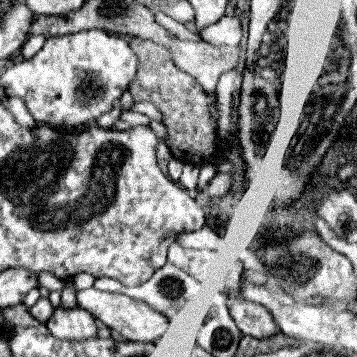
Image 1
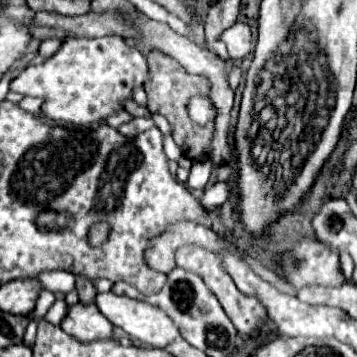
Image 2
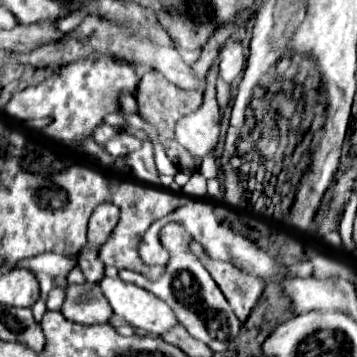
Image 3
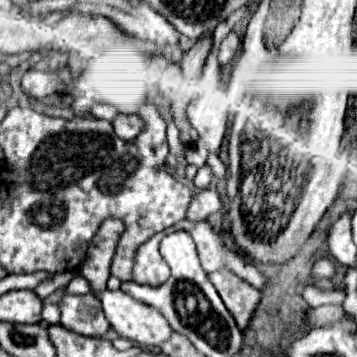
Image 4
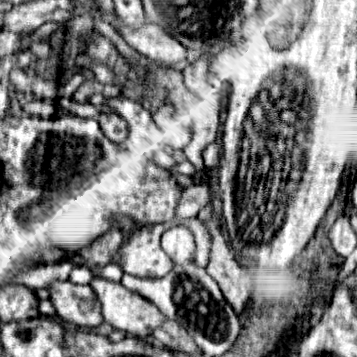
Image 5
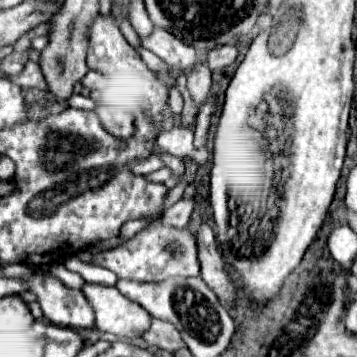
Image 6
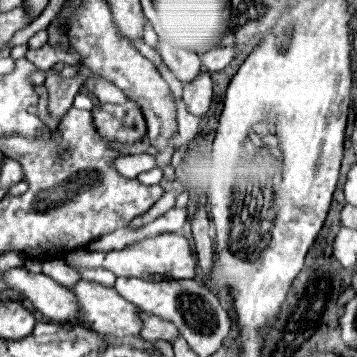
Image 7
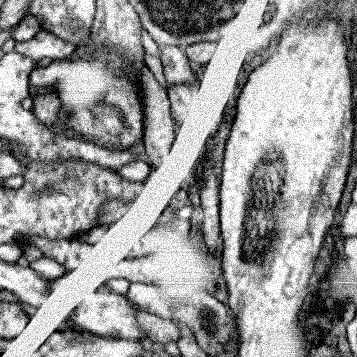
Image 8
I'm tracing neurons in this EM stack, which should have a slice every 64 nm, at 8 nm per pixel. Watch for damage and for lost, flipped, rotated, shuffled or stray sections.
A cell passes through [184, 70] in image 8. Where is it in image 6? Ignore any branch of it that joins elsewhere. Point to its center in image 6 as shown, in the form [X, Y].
[181, 57]

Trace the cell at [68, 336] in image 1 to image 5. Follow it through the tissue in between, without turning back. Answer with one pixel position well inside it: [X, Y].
[74, 304]

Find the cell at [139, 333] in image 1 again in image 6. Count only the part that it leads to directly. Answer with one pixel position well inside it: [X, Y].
[125, 318]

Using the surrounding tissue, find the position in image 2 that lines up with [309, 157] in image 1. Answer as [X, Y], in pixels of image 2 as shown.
[302, 154]

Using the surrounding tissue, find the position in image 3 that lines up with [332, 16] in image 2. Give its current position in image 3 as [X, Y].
[331, 20]

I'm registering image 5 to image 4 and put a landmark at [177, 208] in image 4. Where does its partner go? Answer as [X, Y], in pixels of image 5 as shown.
[176, 200]

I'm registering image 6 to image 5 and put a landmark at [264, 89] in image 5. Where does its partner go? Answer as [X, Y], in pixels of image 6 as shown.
[260, 94]

